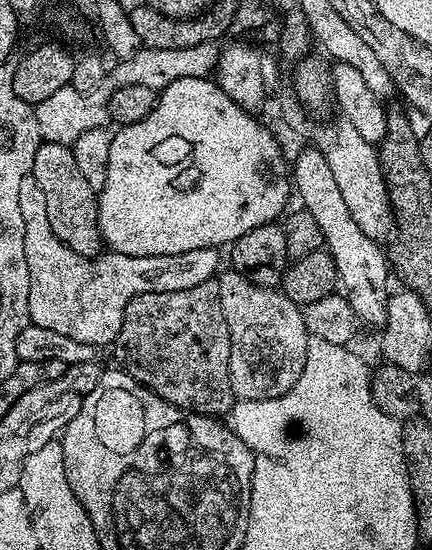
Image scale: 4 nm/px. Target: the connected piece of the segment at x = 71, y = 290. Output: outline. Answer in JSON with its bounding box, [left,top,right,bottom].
[18,175,222,346]

